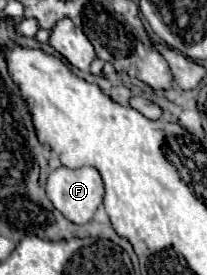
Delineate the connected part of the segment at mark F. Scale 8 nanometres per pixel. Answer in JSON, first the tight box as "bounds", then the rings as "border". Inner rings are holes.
{"bounds":[45,168,103,224],"border":[[[57,168],[45,186],[47,198],[71,222],[87,224],[103,200],[103,180],[95,168]]]}

